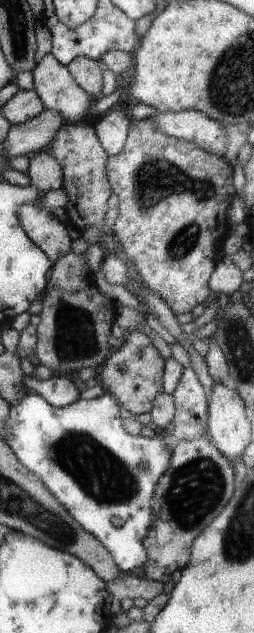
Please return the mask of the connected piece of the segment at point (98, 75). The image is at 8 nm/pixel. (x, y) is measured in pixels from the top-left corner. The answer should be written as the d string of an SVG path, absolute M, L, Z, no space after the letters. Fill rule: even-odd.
M81 56L69 65L65 64L73 79L94 99L103 97L103 70L100 61Z

